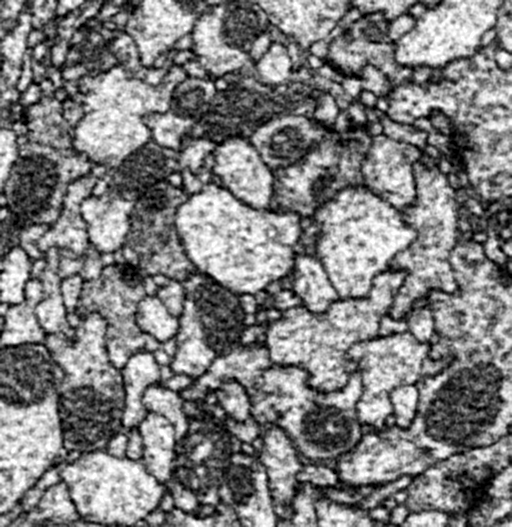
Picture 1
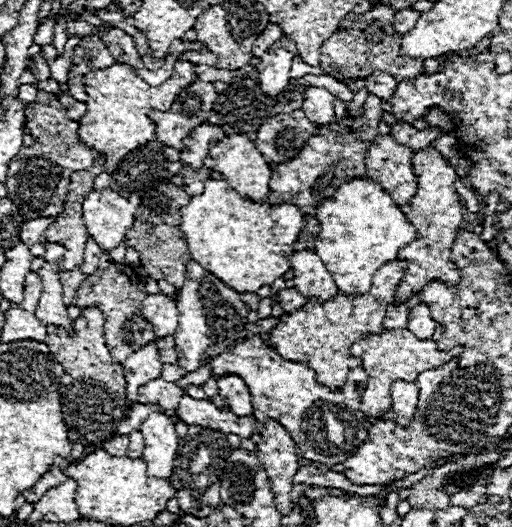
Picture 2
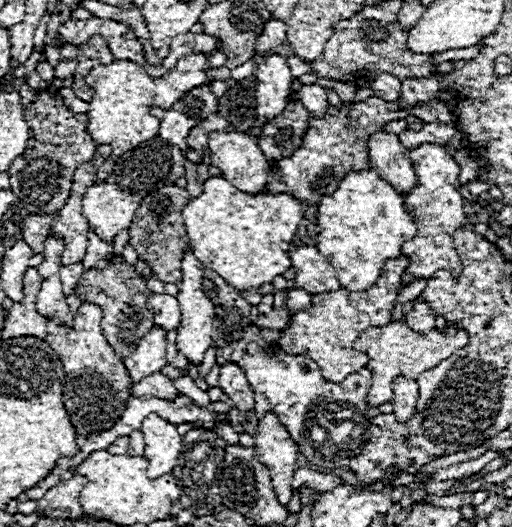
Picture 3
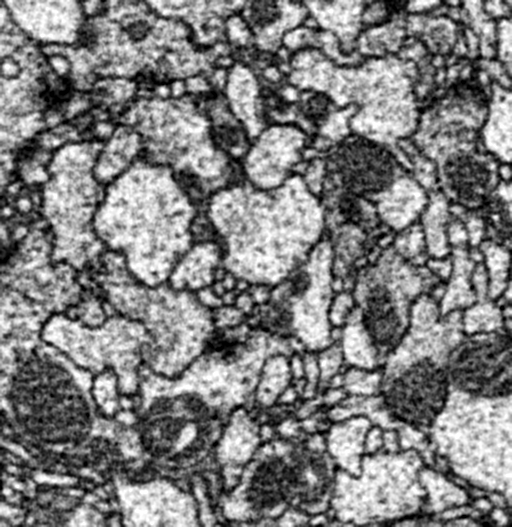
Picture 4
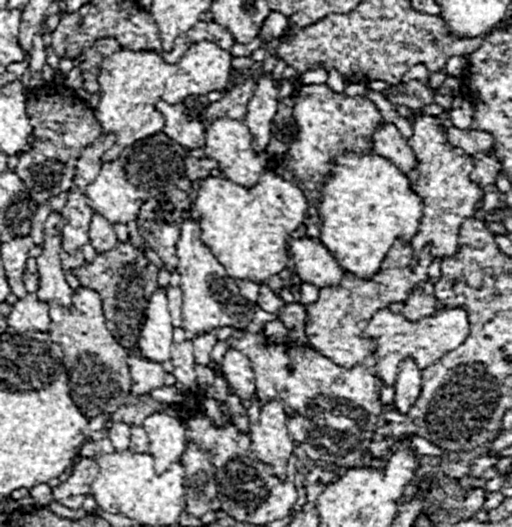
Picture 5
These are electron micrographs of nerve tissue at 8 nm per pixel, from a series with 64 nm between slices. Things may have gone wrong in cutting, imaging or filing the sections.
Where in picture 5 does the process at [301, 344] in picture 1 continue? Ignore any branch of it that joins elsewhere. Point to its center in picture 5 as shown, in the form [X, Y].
[342, 313]

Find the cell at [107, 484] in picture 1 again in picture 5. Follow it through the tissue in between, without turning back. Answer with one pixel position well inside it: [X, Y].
[126, 485]

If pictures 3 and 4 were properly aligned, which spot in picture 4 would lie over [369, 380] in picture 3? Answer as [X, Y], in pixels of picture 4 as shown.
[142, 380]

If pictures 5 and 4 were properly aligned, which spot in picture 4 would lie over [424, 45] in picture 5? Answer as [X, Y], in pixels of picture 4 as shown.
[87, 45]

